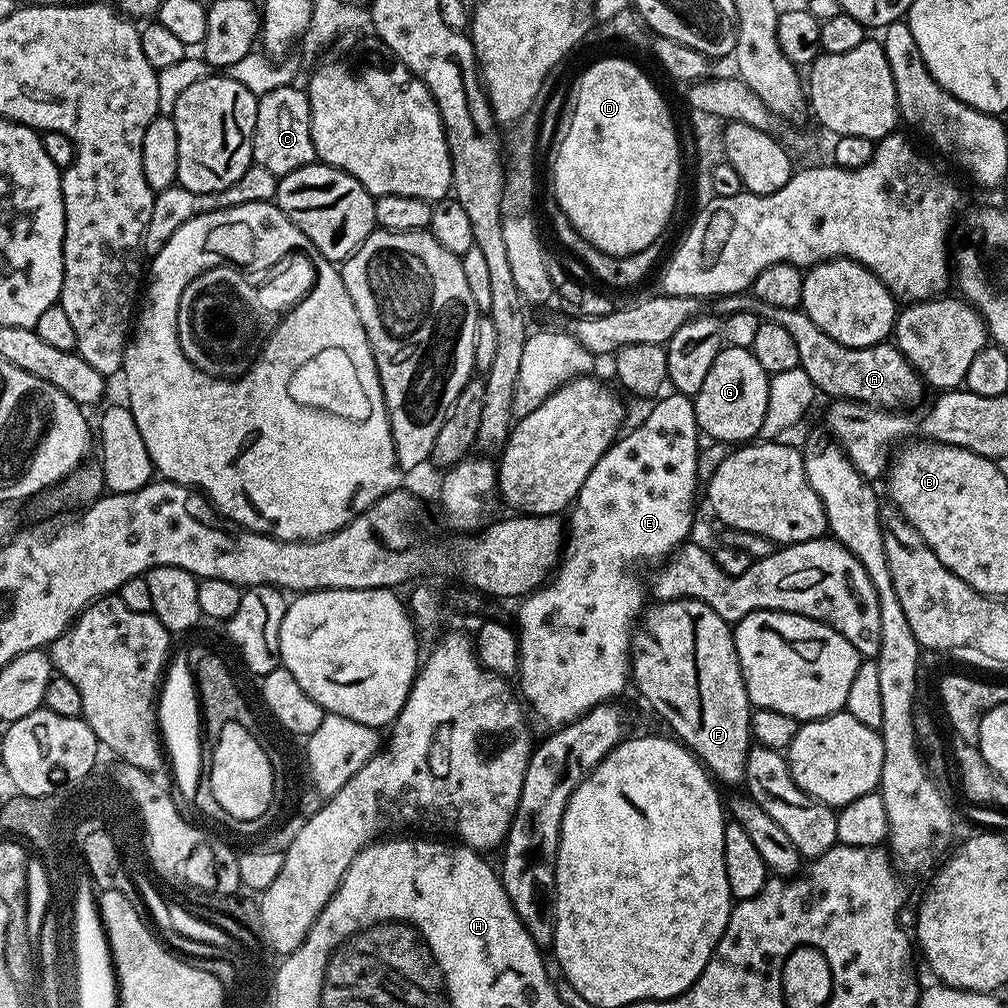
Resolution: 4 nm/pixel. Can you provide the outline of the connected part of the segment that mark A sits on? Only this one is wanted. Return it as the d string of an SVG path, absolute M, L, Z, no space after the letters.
M760 304L759 315L765 321L782 326L790 338L798 342L800 369L807 374L813 389L822 391L828 398L856 400L860 404L871 404L885 410L912 410L924 396L926 385L919 372L913 368L896 347L885 342L869 348L847 348L830 338L800 308L775 308Z

